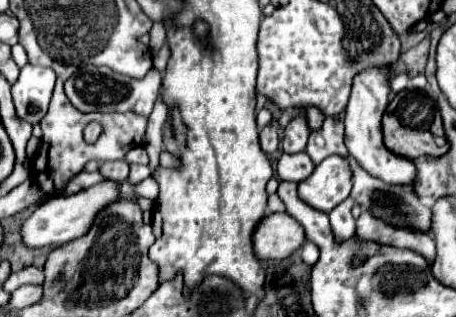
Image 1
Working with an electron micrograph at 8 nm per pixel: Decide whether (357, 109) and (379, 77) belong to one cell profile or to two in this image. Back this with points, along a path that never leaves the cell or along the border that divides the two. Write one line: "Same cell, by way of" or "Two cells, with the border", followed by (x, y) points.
Same cell, by way of (358, 80)

